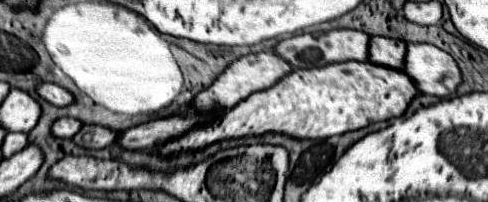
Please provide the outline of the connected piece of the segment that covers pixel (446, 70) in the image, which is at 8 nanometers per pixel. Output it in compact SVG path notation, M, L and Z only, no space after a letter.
M430 43L408 45L404 69L426 95L450 97L462 83L462 73L454 57Z

